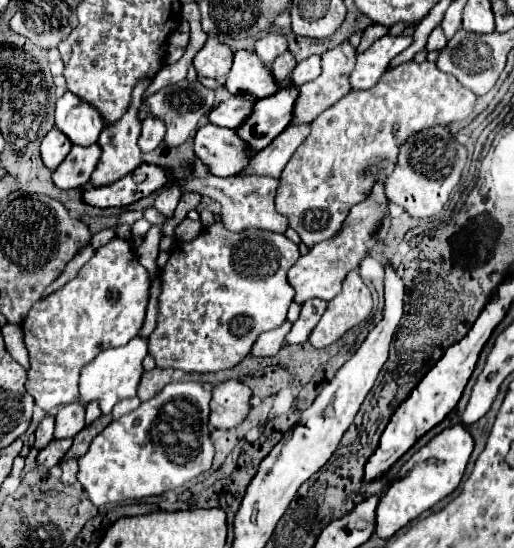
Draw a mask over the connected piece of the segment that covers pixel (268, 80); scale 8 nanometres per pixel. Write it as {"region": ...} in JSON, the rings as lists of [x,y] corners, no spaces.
{"region":[[[238,50],[234,52],[234,64],[226,78],[226,88],[230,94],[254,94],[256,98],[266,98],[276,92],[276,82],[272,72],[258,60],[254,52]]]}

